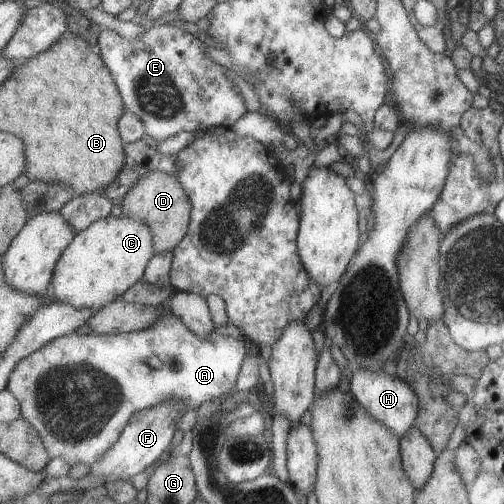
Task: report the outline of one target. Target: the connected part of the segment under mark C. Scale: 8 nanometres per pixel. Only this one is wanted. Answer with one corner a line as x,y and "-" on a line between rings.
111,214
105,216
79,232
65,250
53,282
55,296
64,304
83,309
100,309
142,281
154,255
153,234
144,221
134,220
124,214
120,217

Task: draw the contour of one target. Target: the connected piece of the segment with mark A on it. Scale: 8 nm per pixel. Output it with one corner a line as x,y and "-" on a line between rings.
167,306
165,308
165,314
146,330
113,335
99,335
94,332
90,334
80,334
80,332
75,332
64,335
63,337
56,337
54,340
47,342
40,350
32,353
28,358
25,358
18,364
11,374
10,389
21,400
23,406
22,417
28,419
40,431
53,458
58,458
58,456
63,457
70,467
74,466
74,464
80,464
80,462
85,463
90,467
107,450
110,450
110,447
115,442
118,442
121,433
125,430
125,426
130,422
130,418
133,418
134,414
137,414
141,410
150,408
162,401
176,400
183,402
183,405
187,408
185,412
187,412
192,408
198,408
200,404
206,402
206,400
214,402
218,397
231,394
234,391
236,378
238,378
242,360
244,360
246,354
244,338
239,340
238,337
222,336
216,333
216,331
212,331
210,334
199,337
189,328
186,328
183,320
172,313
169,306

